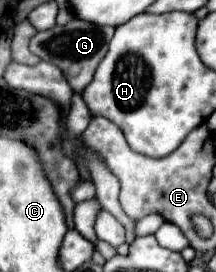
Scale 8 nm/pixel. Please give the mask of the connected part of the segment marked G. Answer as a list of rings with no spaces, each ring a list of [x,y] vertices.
[[[71,20],[65,26],[55,26],[51,30],[45,32],[37,32],[31,38],[31,52],[37,54],[41,60],[55,64],[57,68],[61,68],[63,76],[67,78],[69,86],[73,88],[75,94],[83,94],[85,86],[93,80],[95,68],[99,66],[99,62],[105,58],[109,40],[113,36],[113,26],[95,26],[83,20]]]

